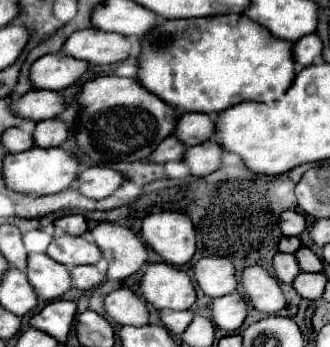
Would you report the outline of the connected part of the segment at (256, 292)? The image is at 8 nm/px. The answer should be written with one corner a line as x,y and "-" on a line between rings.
262,266
244,268
242,288
248,294
248,300
252,302
252,306
266,316
276,314
286,304
278,280
272,274
268,274

